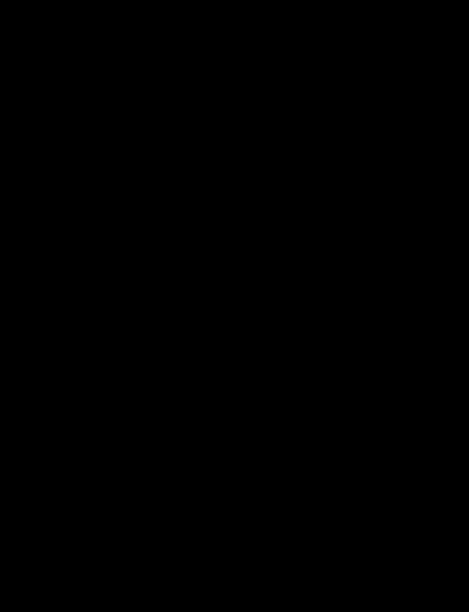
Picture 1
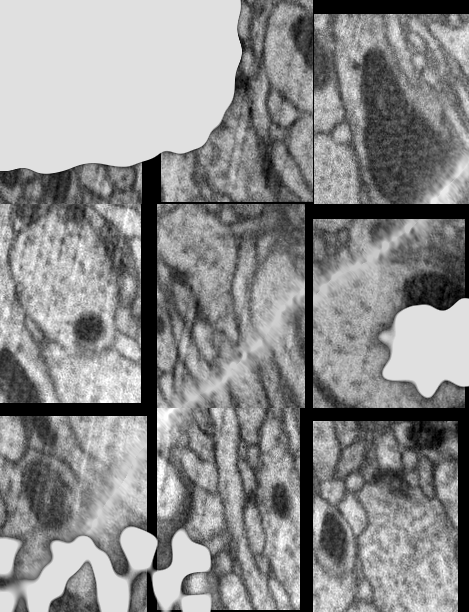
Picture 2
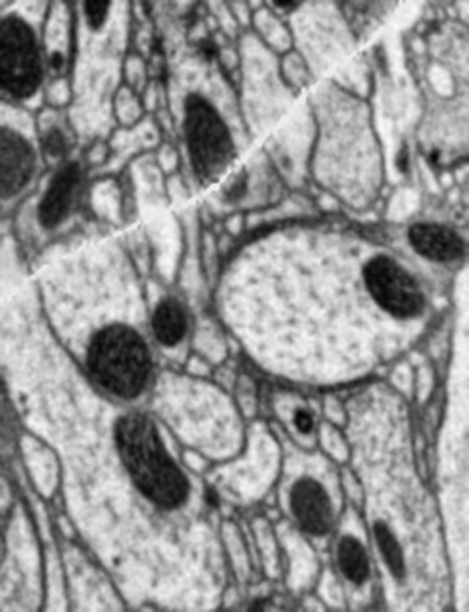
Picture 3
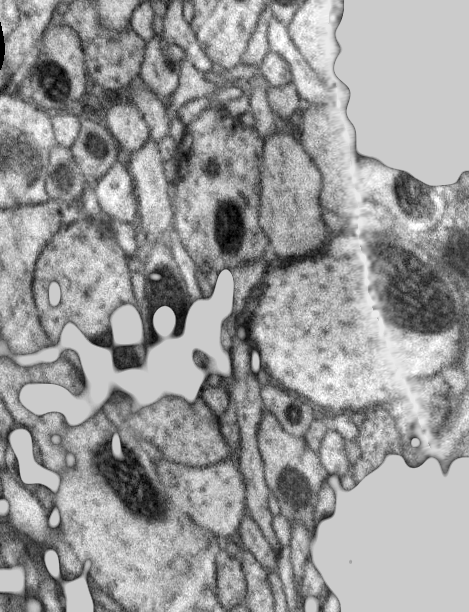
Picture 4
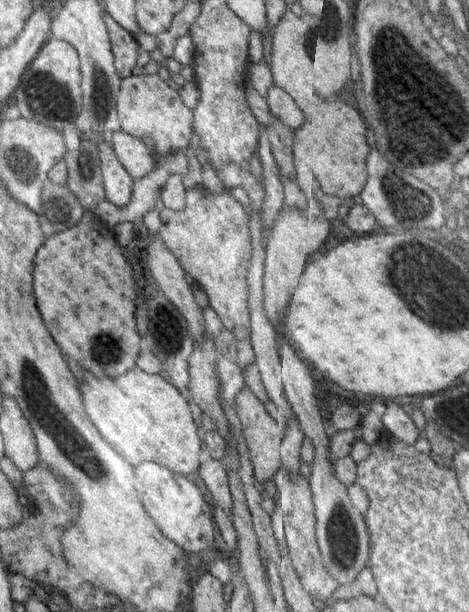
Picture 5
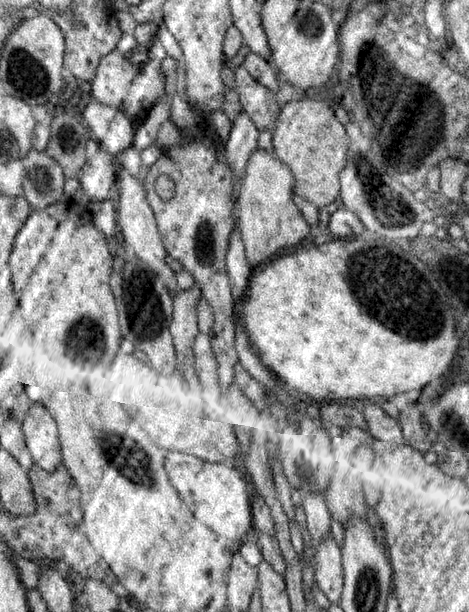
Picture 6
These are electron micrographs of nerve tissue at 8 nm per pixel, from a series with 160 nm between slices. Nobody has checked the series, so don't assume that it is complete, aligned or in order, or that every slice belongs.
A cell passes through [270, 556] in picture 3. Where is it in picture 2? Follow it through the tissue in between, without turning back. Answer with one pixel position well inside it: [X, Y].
[234, 596]

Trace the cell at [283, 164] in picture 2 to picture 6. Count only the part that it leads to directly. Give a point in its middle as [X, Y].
[259, 104]

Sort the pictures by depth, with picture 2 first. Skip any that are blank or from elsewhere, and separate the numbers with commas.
2, 5, 6, 4, 3

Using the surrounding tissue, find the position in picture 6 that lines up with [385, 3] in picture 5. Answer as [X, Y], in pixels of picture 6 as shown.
[362, 12]

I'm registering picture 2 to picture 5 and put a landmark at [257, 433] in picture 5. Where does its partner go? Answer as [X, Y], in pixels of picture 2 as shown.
[251, 410]

